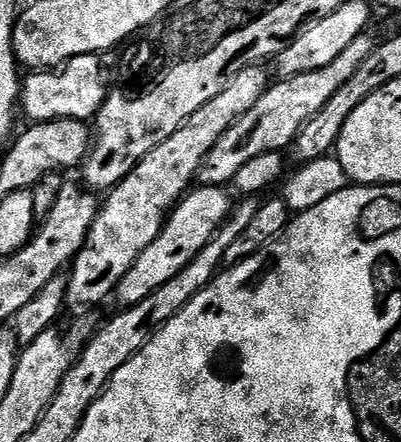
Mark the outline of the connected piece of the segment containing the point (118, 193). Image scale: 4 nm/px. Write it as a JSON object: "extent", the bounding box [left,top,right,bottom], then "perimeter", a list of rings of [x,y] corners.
{"extent":[64,64,270,309],"perimeter":[[[255,64],[242,70],[242,74],[234,74],[222,94],[217,94],[206,102],[206,106],[194,110],[182,127],[174,130],[166,142],[158,142],[158,146],[154,146],[154,150],[150,150],[150,154],[146,154],[146,158],[142,158],[142,162],[138,162],[138,166],[134,166],[134,170],[130,170],[130,174],[126,174],[126,178],[122,178],[122,182],[105,195],[108,197],[99,205],[86,242],[67,273],[68,293],[64,303],[69,309],[100,304],[115,293],[130,266],[138,262],[142,250],[158,238],[162,226],[168,221],[169,212],[193,187],[206,154],[214,150],[214,142],[218,142],[218,138],[222,138],[222,134],[226,134],[226,130],[230,130],[242,114],[247,114],[262,94],[266,94],[270,83],[266,69]]]}

